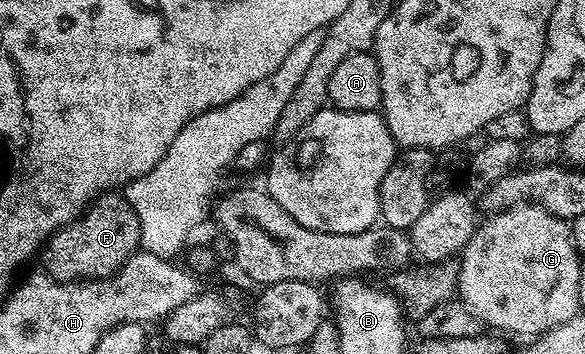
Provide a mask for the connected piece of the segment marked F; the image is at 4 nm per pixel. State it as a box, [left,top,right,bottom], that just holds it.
[39,191,141,281]

